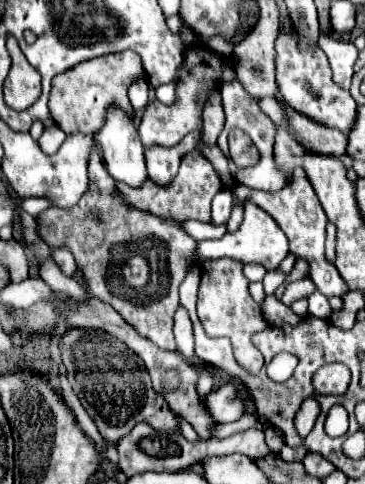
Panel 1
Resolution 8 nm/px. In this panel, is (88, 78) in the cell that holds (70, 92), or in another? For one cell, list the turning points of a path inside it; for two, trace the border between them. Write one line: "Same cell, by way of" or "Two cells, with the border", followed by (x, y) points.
Same cell, by way of (74, 78)

